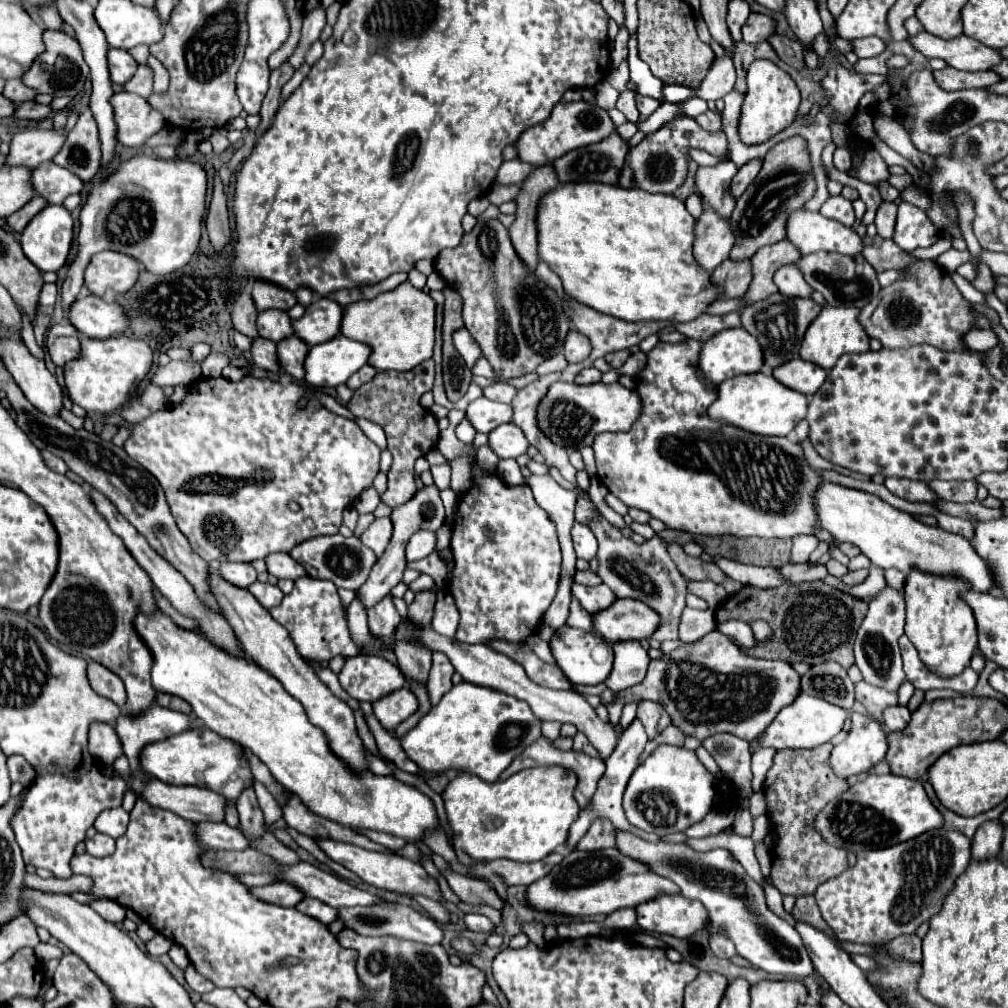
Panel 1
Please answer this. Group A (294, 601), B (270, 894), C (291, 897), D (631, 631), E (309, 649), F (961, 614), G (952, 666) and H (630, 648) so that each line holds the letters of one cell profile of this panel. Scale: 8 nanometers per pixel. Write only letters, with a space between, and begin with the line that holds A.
A E
B C
D
F G
H

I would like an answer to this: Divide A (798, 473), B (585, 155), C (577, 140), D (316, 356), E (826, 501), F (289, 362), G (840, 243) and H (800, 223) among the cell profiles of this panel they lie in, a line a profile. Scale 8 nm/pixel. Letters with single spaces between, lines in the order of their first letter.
A
B
C
D
E
F
G H

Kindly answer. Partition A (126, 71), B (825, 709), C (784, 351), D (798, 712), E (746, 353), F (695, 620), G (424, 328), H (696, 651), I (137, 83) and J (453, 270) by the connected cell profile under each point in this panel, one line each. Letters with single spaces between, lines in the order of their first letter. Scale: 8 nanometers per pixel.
A
B D
C
E
F
G
H
I
J

